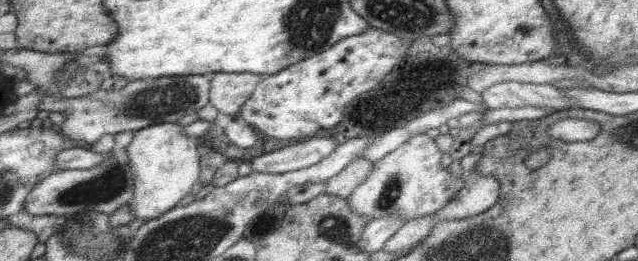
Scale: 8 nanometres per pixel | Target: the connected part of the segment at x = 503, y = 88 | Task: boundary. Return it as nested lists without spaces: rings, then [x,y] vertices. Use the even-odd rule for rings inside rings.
[[[504,81],[487,87],[484,91],[481,91],[480,95],[486,109],[516,108],[531,105],[540,109],[560,111],[574,107],[569,102],[564,90],[547,83],[530,84]]]

